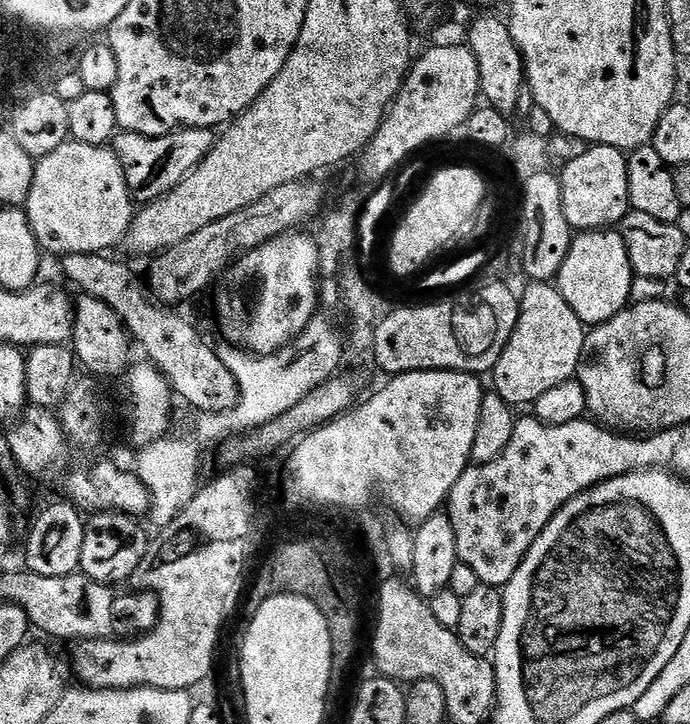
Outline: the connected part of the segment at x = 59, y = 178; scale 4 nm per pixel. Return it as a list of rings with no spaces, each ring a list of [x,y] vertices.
[[[69,139],[53,153],[40,158],[35,165],[32,188],[28,192],[26,205],[28,223],[36,233],[37,241],[44,246],[49,244],[53,253],[64,256],[111,253],[111,248],[120,248],[123,245],[133,217],[138,211],[137,205],[132,205],[132,192],[128,186],[130,187],[129,173],[125,171],[124,165],[120,164],[111,147],[83,144]]]

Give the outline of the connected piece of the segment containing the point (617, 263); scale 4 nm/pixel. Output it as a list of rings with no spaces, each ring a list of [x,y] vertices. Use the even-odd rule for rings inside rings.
[[[584,230],[573,235],[572,245],[562,262],[554,284],[585,325],[592,326],[592,324],[607,325],[618,313],[629,307],[628,295],[632,292],[632,280],[634,281],[634,273],[623,235],[616,230]]]

